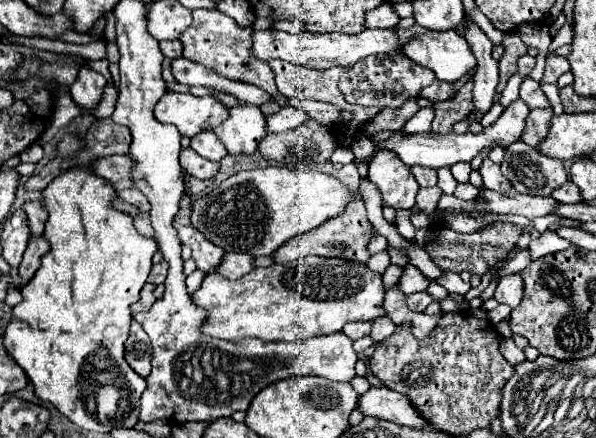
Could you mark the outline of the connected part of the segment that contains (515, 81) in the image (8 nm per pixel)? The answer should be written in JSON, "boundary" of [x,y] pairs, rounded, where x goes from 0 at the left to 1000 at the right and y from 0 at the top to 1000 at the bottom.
{"boundary":[[[874,169],[854,174],[854,183],[851,183],[851,192],[847,192],[844,210],[841,210],[841,242],[851,247],[864,224],[871,224],[871,196],[874,196],[874,183],[878,183]]]}

